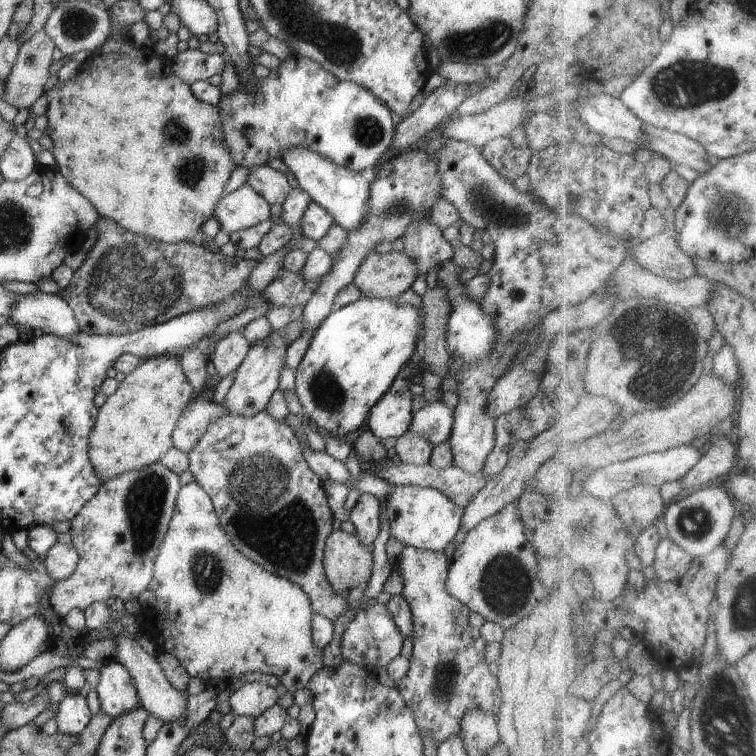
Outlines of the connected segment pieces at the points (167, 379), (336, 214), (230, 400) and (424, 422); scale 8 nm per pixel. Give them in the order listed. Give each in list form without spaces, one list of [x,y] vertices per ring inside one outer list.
[[[174,355],[155,356],[145,359],[132,372],[129,372],[118,388],[98,409],[95,423],[89,434],[89,459],[103,482],[123,472],[141,469],[158,462],[173,446],[173,430],[187,404],[196,396],[195,390],[185,377],[179,358]]]
[[[292,147],[281,151],[280,158],[285,162],[290,172],[298,180],[302,189],[311,200],[319,204],[334,219],[334,223],[347,231],[358,228],[369,213],[369,182],[361,173],[355,173],[324,158],[320,153],[300,147]]]
[[[272,331],[263,341],[251,345],[242,364],[234,372],[233,383],[229,391],[223,397],[222,405],[225,406],[227,414],[250,417],[252,414],[265,410],[267,402],[278,388],[280,372],[286,368],[288,347],[289,344],[284,341],[282,331]]]
[[[442,401],[430,403],[413,413],[409,430],[422,435],[434,446],[447,442],[452,432],[453,413]]]

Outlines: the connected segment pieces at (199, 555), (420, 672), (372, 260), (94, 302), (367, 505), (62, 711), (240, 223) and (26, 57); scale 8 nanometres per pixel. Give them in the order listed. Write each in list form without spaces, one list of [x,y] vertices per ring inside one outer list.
[[[196,482],[189,483],[187,485],[182,485],[182,488],[180,489],[180,492],[178,493],[177,499],[176,499],[176,512],[172,515],[172,518],[170,519],[164,540],[162,541],[162,544],[160,545],[159,551],[157,552],[156,558],[155,558],[155,571],[152,577],[152,582],[150,583],[150,586],[148,589],[152,590],[154,592],[154,596],[156,596],[156,608],[157,610],[160,610],[160,616],[164,618],[164,625],[160,629],[160,638],[162,640],[159,642],[160,649],[164,650],[166,653],[170,653],[172,656],[175,656],[178,659],[178,662],[186,669],[186,672],[190,676],[196,676],[196,678],[200,678],[200,680],[203,680],[204,683],[208,682],[209,680],[219,680],[222,685],[229,682],[233,678],[236,678],[237,676],[242,676],[242,674],[252,674],[252,672],[260,672],[260,674],[272,674],[272,676],[277,676],[282,684],[284,684],[284,688],[286,688],[287,691],[290,693],[296,692],[296,690],[300,688],[307,688],[310,679],[315,676],[315,674],[322,669],[322,651],[319,648],[315,647],[315,644],[312,640],[312,617],[314,615],[314,612],[311,607],[311,602],[309,599],[309,596],[297,585],[293,582],[290,582],[288,579],[273,575],[272,573],[266,572],[264,568],[261,566],[256,566],[253,562],[250,562],[244,554],[240,554],[238,552],[238,549],[235,546],[232,546],[232,540],[230,540],[230,537],[228,536],[228,533],[220,526],[218,515],[216,514],[216,511],[213,507],[213,502],[210,500],[209,494],[207,492],[204,492],[204,489]]]
[[[405,546],[402,551],[402,557],[395,564],[395,568],[399,570],[400,576],[403,578],[403,589],[402,596],[407,600],[409,607],[411,608],[412,620],[414,625],[414,632],[411,636],[411,641],[413,644],[412,655],[409,657],[409,669],[406,673],[406,676],[400,680],[400,682],[395,686],[398,689],[398,692],[402,695],[404,702],[407,704],[407,707],[413,712],[415,716],[416,724],[418,725],[420,733],[431,733],[432,738],[436,743],[443,743],[449,736],[458,735],[461,730],[461,722],[463,716],[470,709],[480,709],[485,713],[490,713],[496,716],[497,722],[497,712],[501,707],[501,692],[499,691],[498,679],[490,673],[488,669],[489,662],[485,657],[485,650],[487,649],[487,642],[482,638],[481,632],[478,628],[472,627],[468,623],[469,608],[464,606],[462,602],[456,600],[453,596],[450,596],[446,592],[446,579],[448,576],[449,569],[449,558],[446,558],[442,552],[434,551],[425,551],[422,549],[417,549],[411,546]]]
[[[404,252],[370,253],[358,267],[353,283],[362,296],[395,299],[417,278],[415,262]]]
[[[100,217],[93,226],[98,233],[94,246],[86,252],[84,264],[72,275],[62,298],[71,306],[80,332],[89,335],[133,333],[156,326],[180,315],[222,303],[242,291],[260,260],[228,257],[198,246],[191,240],[177,243],[157,241],[121,227],[115,220]]]
[[[361,494],[360,498],[349,512],[349,521],[355,528],[354,536],[367,547],[373,546],[378,532],[380,532],[380,502],[378,496]]]
[[[70,693],[59,702],[58,713],[54,717],[57,732],[62,736],[80,734],[92,718],[85,693]]]
[[[244,184],[236,191],[224,194],[214,207],[213,216],[222,231],[232,234],[270,219],[270,205],[261,194]]]
[[[44,29],[39,30],[35,35],[19,46],[19,53],[10,69],[9,77],[4,83],[4,103],[5,106],[12,106],[16,111],[26,108],[30,110],[32,105],[45,93],[44,86],[50,78],[50,65],[52,62],[52,52],[54,52],[54,43],[46,34]]]

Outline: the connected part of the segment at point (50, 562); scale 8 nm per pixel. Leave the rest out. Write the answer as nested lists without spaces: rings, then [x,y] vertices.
[[[58,541],[47,550],[42,559],[47,573],[55,581],[61,581],[76,570],[79,552],[72,544],[65,545]]]

